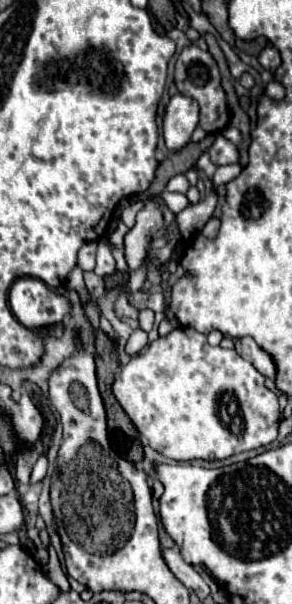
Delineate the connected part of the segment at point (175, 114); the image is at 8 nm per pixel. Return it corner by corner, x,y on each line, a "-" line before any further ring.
173,95
163,115
163,139
167,149
179,151
191,140
191,133
199,121
199,105
195,99

